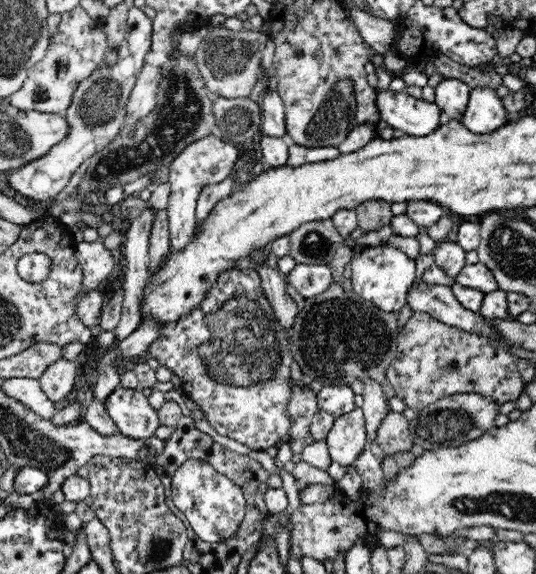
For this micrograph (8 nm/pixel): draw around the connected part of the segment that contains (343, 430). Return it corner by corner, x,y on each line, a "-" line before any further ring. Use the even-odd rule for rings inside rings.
361,408
336,418
325,438
331,459
343,466
351,465
364,449
366,435
366,421

